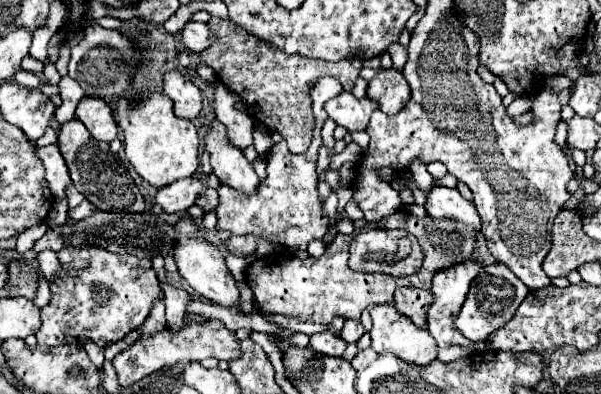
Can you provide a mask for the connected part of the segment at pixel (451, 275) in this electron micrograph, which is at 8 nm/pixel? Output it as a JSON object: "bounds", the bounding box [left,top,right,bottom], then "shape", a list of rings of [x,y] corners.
{"bounds":[427,259,481,349],"shape":[[[467,259],[463,263],[457,263],[453,267],[447,267],[447,269],[441,269],[433,275],[433,295],[435,295],[435,301],[427,313],[427,329],[429,333],[433,335],[433,339],[437,341],[439,347],[449,347],[449,345],[461,345],[461,347],[469,347],[469,349],[475,349],[477,343],[471,343],[467,337],[463,337],[463,333],[459,333],[453,325],[453,315],[459,313],[463,301],[465,301],[465,295],[469,291],[469,285],[471,281],[475,279],[475,275],[481,271],[481,263],[477,259]]]}

